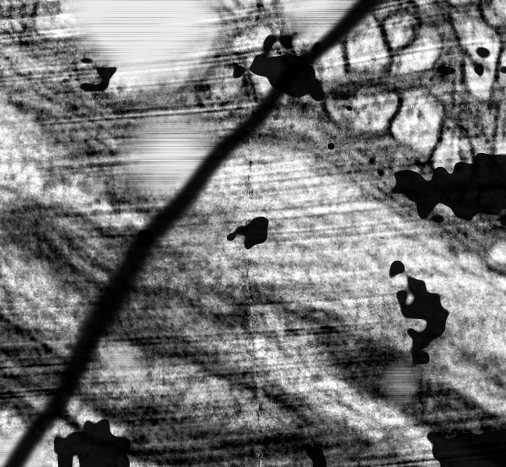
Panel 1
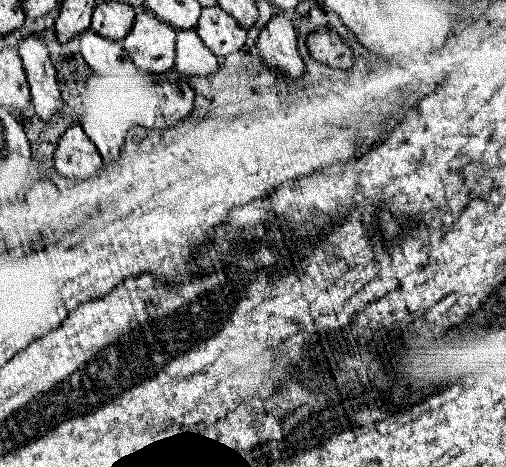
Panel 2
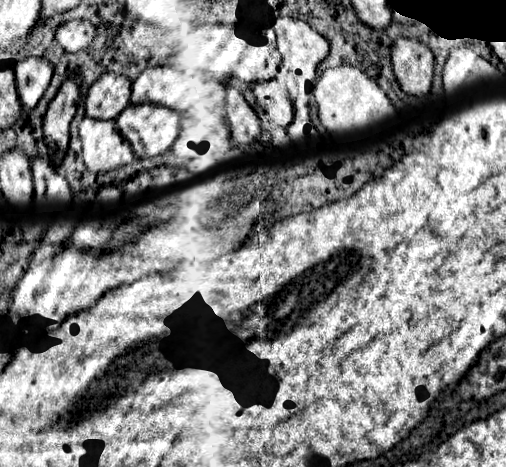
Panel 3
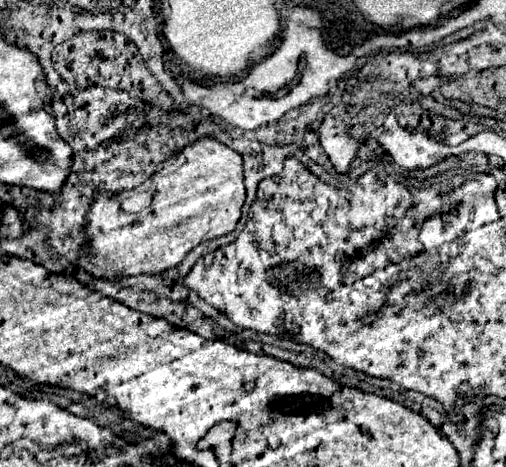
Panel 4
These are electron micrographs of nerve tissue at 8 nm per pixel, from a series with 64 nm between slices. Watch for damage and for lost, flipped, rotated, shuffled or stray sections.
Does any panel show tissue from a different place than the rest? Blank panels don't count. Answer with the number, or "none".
4

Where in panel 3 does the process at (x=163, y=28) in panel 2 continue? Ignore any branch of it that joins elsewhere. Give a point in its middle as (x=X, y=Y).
(x=151, y=129)

